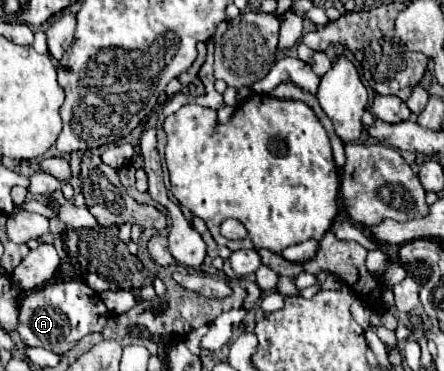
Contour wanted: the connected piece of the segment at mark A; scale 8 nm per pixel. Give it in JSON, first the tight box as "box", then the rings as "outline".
{"box":[17,281,111,355],"outline":[[[83,281],[47,283],[27,293],[27,297],[21,301],[17,333],[21,335],[21,341],[25,345],[45,347],[57,355],[63,355],[81,337],[103,331],[109,317],[111,317],[109,309],[87,283]]]}

